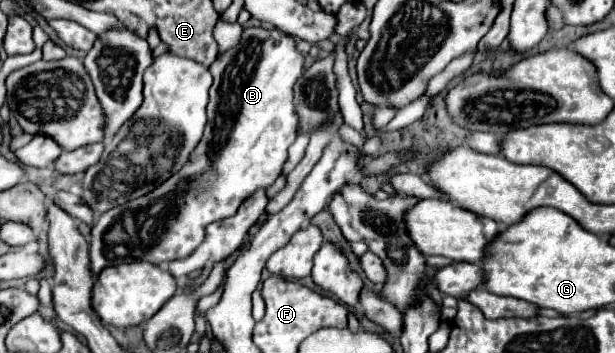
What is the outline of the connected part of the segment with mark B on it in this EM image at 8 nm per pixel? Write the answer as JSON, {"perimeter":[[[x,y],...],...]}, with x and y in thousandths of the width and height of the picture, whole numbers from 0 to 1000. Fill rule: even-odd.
{"perimeter":[[[403,76],[393,88],[390,122],[358,150],[341,184],[348,241],[341,246],[338,348],[325,405],[309,433],[299,473],[244,541],[198,586],[185,586],[159,615],[150,649],[146,683],[146,745],[153,779],[182,745],[241,739],[263,745],[306,728],[335,671],[335,643],[348,626],[367,620],[384,603],[390,575],[413,541],[439,530],[468,450],[468,416],[485,382],[485,320],[478,303],[478,241],[494,212],[494,161],[481,139],[475,99],[459,82],[420,82]]]}

